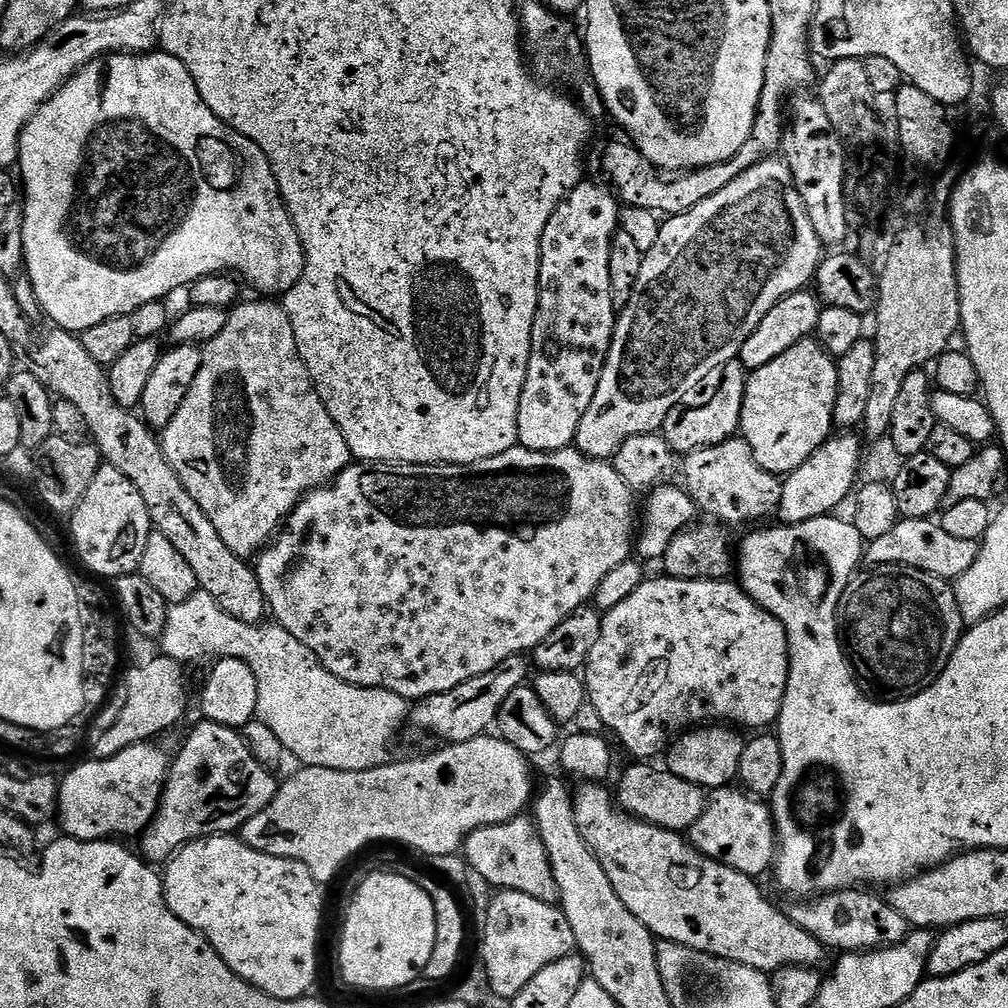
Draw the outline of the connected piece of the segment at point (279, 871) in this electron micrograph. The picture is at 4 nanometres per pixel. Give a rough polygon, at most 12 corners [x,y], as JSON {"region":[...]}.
{"region":[[239,835],[181,848],[173,914],[258,990],[309,995],[324,916],[305,864]]}

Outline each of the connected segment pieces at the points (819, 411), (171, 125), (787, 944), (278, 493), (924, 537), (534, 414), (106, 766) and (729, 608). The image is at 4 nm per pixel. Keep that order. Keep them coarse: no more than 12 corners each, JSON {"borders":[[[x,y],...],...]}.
{"borders":[[[815,338],[755,369],[739,430],[781,478],[833,435],[836,360]],[[163,50],[22,130],[26,275],[79,334],[304,247]],[[596,782],[578,834],[659,941],[774,973],[826,949]],[[271,299],[237,303],[162,430],[255,557],[354,460]],[[900,519],[866,548],[869,565],[905,564],[954,582],[980,541],[935,519]],[[607,183],[542,230],[518,444],[573,447],[618,315]],[[149,742],[60,780],[73,840],[139,837],[168,784]],[[727,580],[603,613],[591,707],[648,762],[780,718],[788,639]]]}

